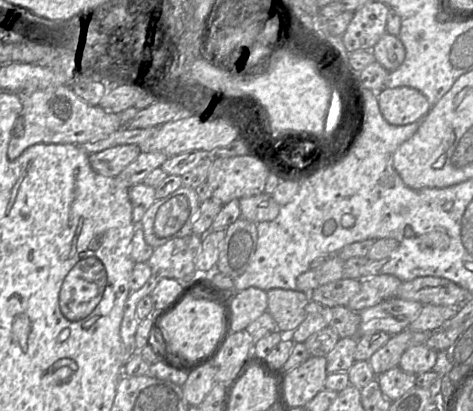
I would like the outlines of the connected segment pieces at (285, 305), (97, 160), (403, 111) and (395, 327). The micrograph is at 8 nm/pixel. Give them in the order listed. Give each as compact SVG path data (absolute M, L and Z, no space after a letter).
M274 288L268 293L268 312L278 325L278 330L290 335L304 321L309 293L300 290Z
M122 144L89 155L92 168L104 176L116 177L141 153L137 144Z
M411 87L385 88L377 93L377 100L383 117L396 126L422 119L432 107L426 96Z
M398 297L388 298L360 313L359 335L386 332L390 335L406 330L419 315L423 304Z

